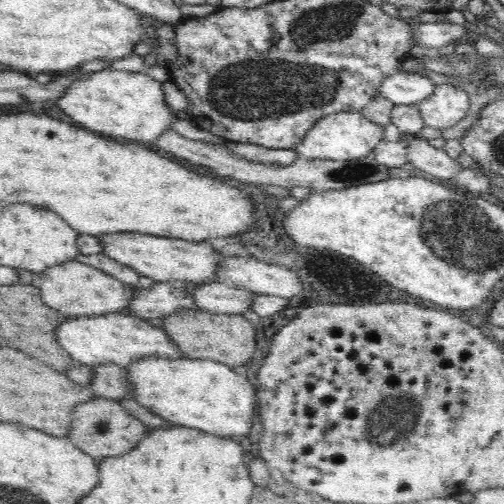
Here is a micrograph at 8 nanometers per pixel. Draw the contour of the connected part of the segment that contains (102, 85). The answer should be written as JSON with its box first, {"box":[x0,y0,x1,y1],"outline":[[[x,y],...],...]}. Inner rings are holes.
{"box":[57,68,177,144],"outline":[[[108,68],[91,73],[72,85],[57,104],[68,114],[70,122],[80,122],[88,130],[126,142],[158,144],[162,136],[172,131],[172,124],[177,119],[177,113],[166,103],[163,82],[145,72],[127,73]]]}

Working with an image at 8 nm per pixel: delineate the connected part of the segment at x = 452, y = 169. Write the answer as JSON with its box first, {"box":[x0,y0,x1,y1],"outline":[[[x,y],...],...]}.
{"box":[411,139,464,180],"outline":[[[414,139],[411,142],[411,162],[418,171],[425,171],[438,179],[458,180],[464,172],[464,163],[458,158],[448,156],[444,148],[435,148],[426,139]]]}

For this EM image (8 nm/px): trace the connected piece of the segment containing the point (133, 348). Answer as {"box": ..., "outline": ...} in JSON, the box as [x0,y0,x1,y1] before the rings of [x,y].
{"box":[59,315,186,372],"outline":[[[108,315],[96,318],[76,318],[72,317],[67,323],[59,328],[60,342],[67,348],[67,351],[82,364],[95,367],[116,366],[122,367],[130,372],[131,368],[138,362],[144,362],[146,359],[166,359],[180,360],[186,359],[185,352],[176,344],[173,338],[164,328],[158,328],[150,324],[148,319],[140,318],[133,315],[120,316]]]}

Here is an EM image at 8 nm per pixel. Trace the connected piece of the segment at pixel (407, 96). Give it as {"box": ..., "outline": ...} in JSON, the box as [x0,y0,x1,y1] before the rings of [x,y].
{"box":[379,71,438,105],"outline":[[[402,71],[384,80],[379,93],[396,105],[417,105],[423,100],[430,99],[437,91],[437,86],[438,84],[424,75]]]}

